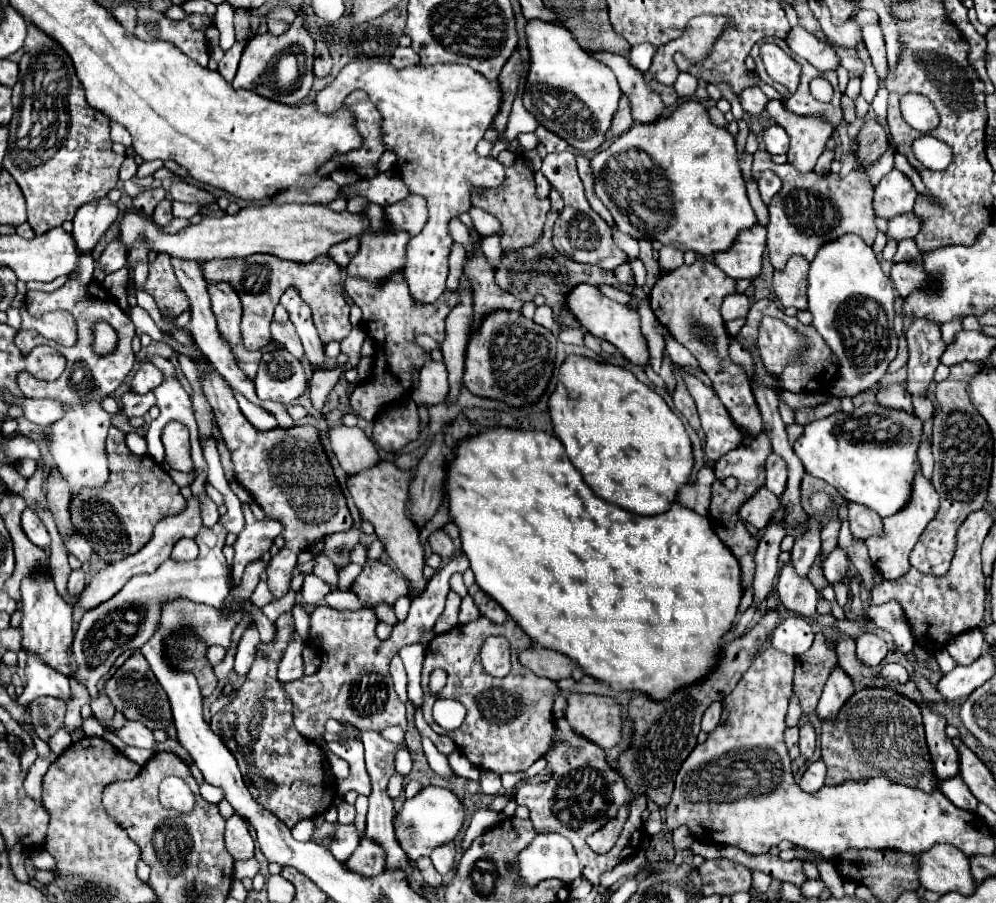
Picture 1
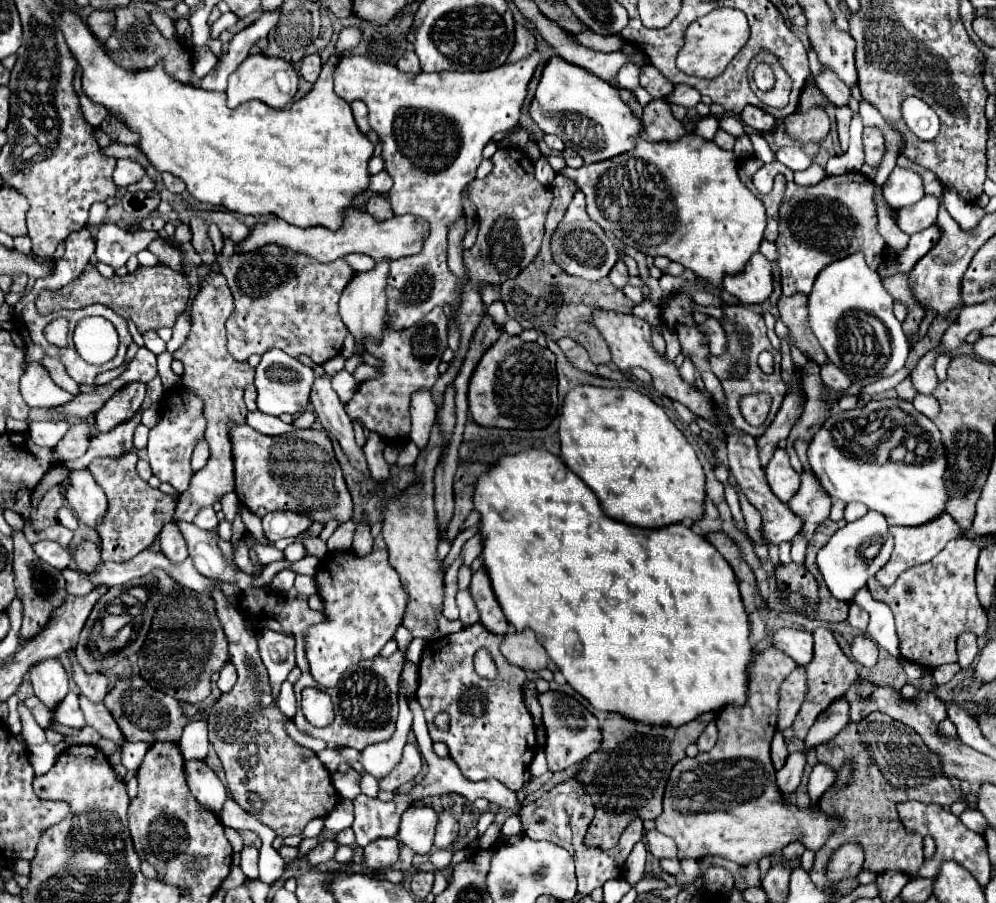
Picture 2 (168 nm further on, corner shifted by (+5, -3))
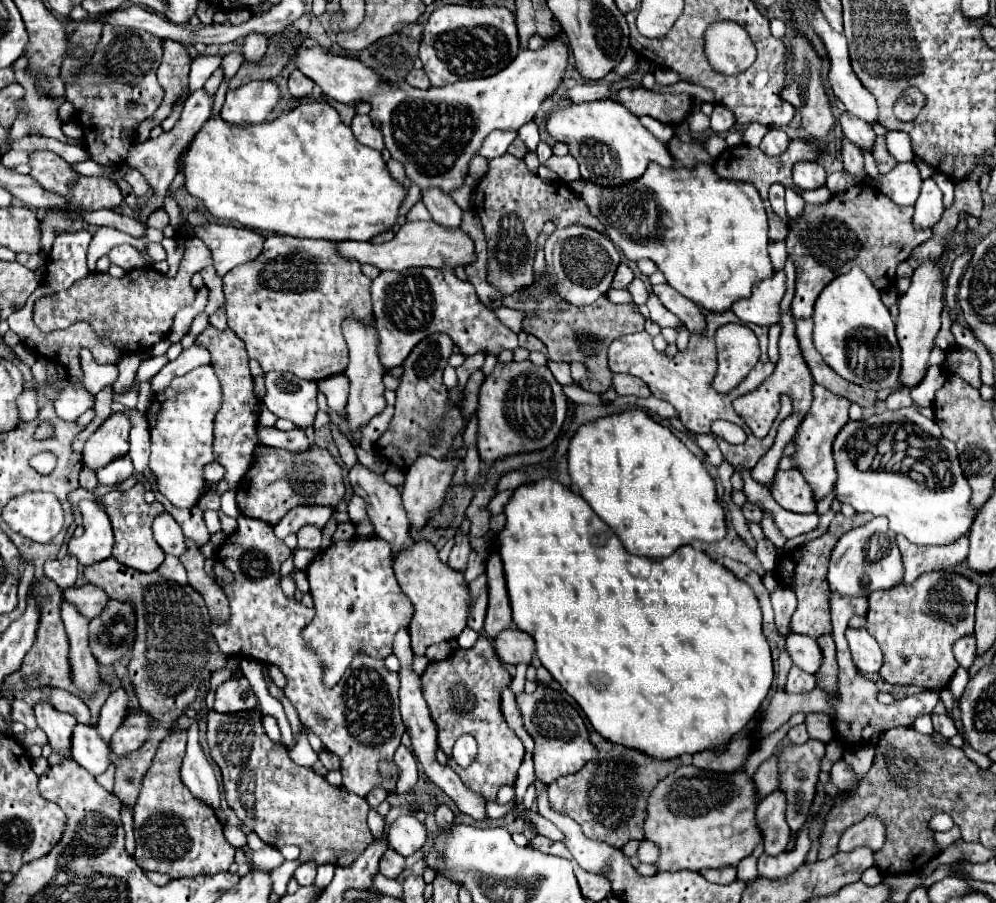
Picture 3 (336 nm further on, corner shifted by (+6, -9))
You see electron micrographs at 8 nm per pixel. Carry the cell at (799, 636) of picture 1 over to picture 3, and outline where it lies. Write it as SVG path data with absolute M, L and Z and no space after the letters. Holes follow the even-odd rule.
M791 633L787 637L785 649L789 651L793 663L797 667L801 667L803 671L807 671L807 673L817 673L817 669L823 663L823 655L821 655L821 649L819 649L817 641L815 639L809 639L805 635Z

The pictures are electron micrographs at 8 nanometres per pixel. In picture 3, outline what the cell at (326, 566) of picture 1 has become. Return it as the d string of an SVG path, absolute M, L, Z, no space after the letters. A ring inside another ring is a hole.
M301 527L301 531L297 531L297 539L299 539L299 549L311 549L311 551L321 549L321 529L319 527Z

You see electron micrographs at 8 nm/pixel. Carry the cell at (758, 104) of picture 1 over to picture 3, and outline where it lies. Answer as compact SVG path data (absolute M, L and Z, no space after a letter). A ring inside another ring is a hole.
M769 129L769 133L763 137L759 149L769 155L769 157L775 157L775 155L781 155L785 153L785 147L789 145L789 137L785 131L781 129Z

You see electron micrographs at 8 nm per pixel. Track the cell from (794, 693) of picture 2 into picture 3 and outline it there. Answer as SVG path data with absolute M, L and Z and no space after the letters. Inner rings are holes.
M793 665L789 671L789 677L787 677L785 693L807 693L813 687L815 687L815 675L809 675Z

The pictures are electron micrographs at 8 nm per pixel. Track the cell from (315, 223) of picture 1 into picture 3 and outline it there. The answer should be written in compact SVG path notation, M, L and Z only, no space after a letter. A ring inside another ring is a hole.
M433 221L405 223L389 243L375 245L371 241L345 241L345 243L337 243L337 249L345 259L357 259L359 263L369 263L379 269L393 269L393 271L403 271L409 267L455 269L459 265L463 265L463 267L471 265L477 259L475 243L465 231L461 231L459 227L457 229L441 227L439 223L433 223Z

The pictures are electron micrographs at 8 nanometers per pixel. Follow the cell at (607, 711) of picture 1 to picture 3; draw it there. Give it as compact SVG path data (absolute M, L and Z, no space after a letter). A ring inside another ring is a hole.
M539 683L535 693L521 693L515 701L523 717L523 727L535 741L533 761L539 781L549 785L567 773L577 773L585 763L589 763L589 759L597 759L597 749L589 741L589 733L579 711L559 691Z

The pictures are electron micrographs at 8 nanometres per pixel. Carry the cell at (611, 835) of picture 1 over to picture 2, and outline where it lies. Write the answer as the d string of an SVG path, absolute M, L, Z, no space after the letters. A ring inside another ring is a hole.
M610 713L602 721L602 745L586 757L578 781L586 787L586 793L592 795L596 805L594 821L588 827L584 837L586 847L596 849L612 849L618 845L618 839L626 825L634 817L656 819L662 813L662 797L668 775L672 767L686 757L686 747L698 739L702 729L716 719L716 713L702 713L694 721L686 725L672 727L672 725L650 725L642 721L630 721L618 713Z

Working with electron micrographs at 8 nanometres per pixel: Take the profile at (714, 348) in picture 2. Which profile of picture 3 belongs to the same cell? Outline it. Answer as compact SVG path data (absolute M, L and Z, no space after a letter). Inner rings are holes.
M667 283L653 285L653 293L659 297L659 301L663 303L663 307L667 307L671 313L675 313L683 321L683 325L691 333L705 331L705 317L703 317L703 313L699 311L699 307L695 303L691 303L689 299L685 299L683 295L679 295Z

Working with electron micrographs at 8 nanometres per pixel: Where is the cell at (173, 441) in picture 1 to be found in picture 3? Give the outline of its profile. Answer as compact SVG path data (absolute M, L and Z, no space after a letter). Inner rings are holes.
M201 365L183 377L175 377L165 391L155 393L147 411L151 431L149 467L157 477L157 489L173 507L195 507L205 491L205 465L217 461L213 453L213 421L221 409L221 387L211 365Z

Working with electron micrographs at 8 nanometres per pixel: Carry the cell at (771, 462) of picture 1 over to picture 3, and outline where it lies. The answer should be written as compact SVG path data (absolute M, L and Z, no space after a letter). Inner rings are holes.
M795 469L777 471L771 493L773 493L773 499L787 511L815 513L817 509L813 491L809 491L809 483L805 483L805 477Z

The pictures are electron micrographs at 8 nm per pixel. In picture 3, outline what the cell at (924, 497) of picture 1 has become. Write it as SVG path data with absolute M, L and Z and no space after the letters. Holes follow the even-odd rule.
M897 535L897 545L903 555L903 565L905 565L903 583L913 583L919 575L929 573L929 571L951 569L963 563L969 553L967 537L945 547L919 547L919 545L909 543L903 535Z

